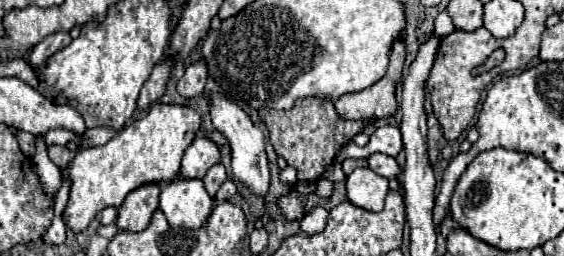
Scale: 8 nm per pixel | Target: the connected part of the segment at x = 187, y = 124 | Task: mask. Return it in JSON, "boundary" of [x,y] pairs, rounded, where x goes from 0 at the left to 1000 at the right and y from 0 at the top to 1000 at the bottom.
{"boundary":[[[275,402],[264,441],[232,488],[222,488],[207,535],[186,566],[144,582],[122,645],[112,652],[108,691],[126,699],[122,785],[112,816],[115,879],[144,910],[186,809],[211,809],[229,746],[257,715],[303,707],[317,684],[324,590],[339,566],[356,496],[356,457],[346,426],[328,410]]]}

